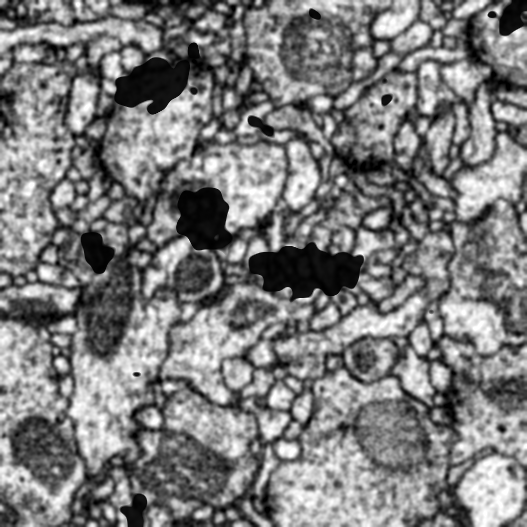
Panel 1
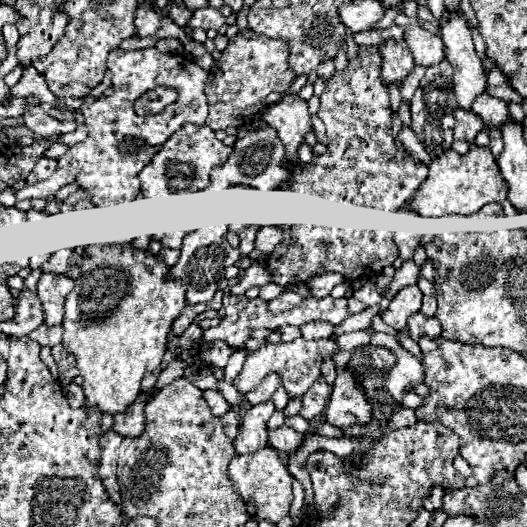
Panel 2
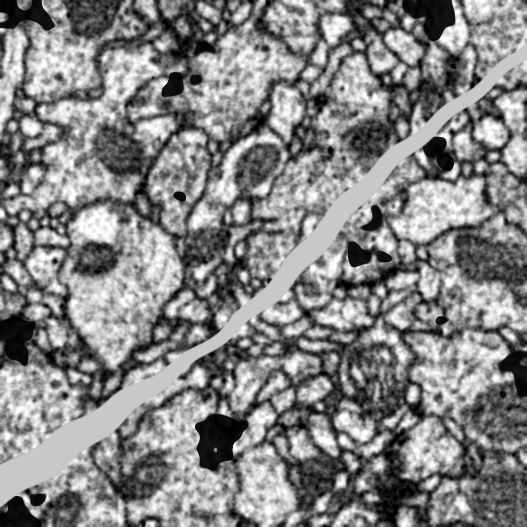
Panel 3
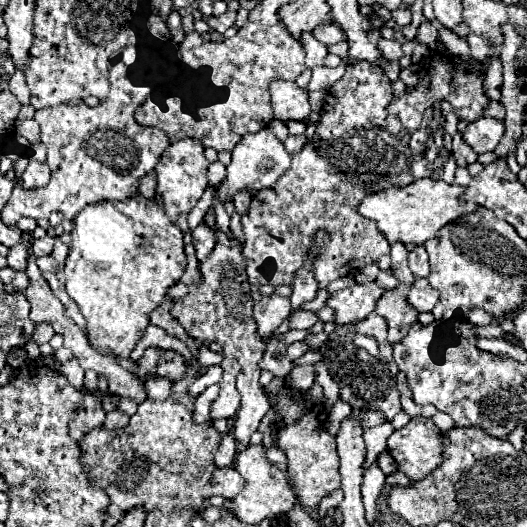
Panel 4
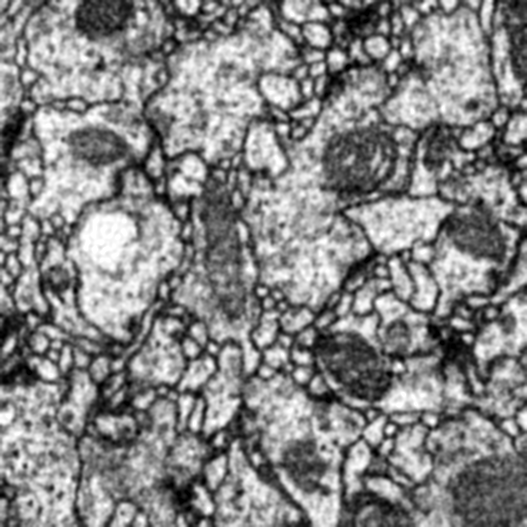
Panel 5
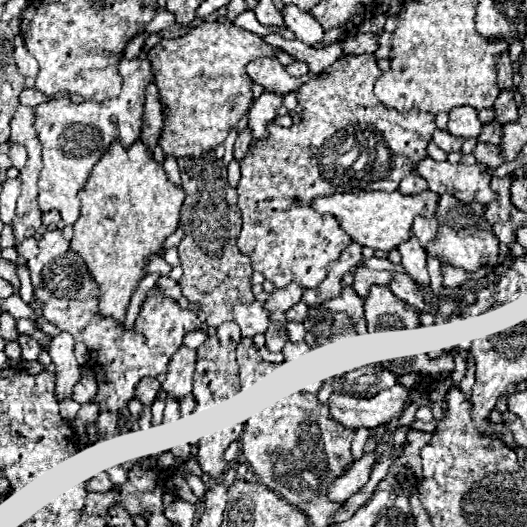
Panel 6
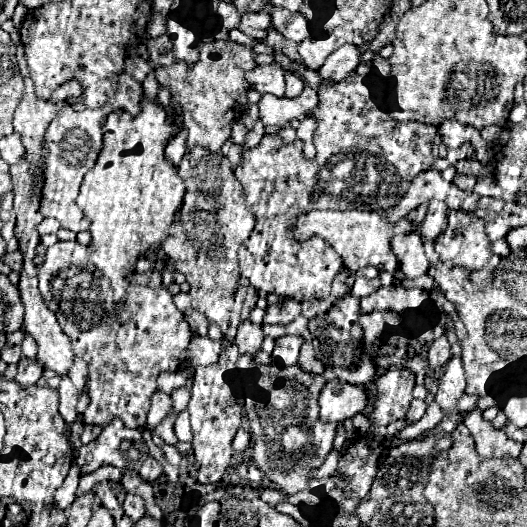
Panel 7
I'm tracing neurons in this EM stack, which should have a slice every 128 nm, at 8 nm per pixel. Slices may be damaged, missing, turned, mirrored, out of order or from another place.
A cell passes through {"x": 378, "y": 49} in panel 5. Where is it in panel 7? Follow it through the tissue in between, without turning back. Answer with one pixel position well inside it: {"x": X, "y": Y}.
{"x": 343, "y": 61}

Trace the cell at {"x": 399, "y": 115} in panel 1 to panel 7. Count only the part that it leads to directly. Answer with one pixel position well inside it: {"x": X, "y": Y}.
{"x": 364, "y": 161}

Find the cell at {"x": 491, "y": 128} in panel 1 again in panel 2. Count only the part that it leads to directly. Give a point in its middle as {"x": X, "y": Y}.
{"x": 470, "y": 78}

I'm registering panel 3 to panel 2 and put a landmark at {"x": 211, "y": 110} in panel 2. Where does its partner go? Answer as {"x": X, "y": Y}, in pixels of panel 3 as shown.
{"x": 208, "y": 114}

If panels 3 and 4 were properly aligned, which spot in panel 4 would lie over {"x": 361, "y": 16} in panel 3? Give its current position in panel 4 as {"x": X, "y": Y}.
{"x": 366, "y": 22}

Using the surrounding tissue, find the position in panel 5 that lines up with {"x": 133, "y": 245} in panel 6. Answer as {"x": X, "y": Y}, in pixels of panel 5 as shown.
{"x": 137, "y": 254}

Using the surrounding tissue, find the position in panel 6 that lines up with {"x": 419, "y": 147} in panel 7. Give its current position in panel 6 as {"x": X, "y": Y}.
{"x": 413, "y": 133}

